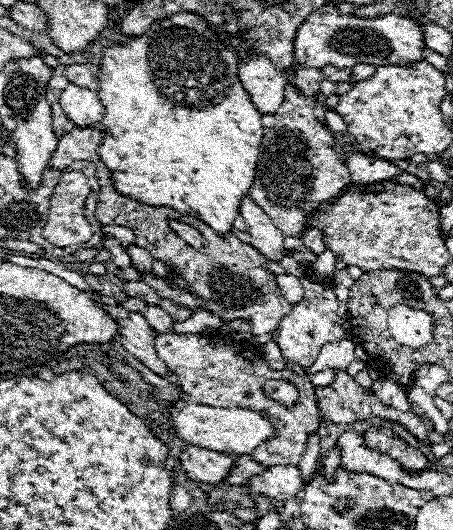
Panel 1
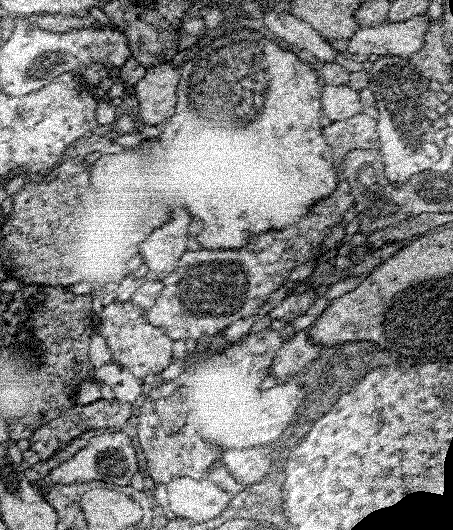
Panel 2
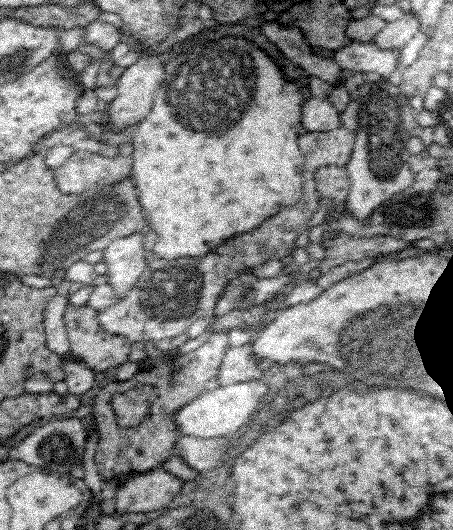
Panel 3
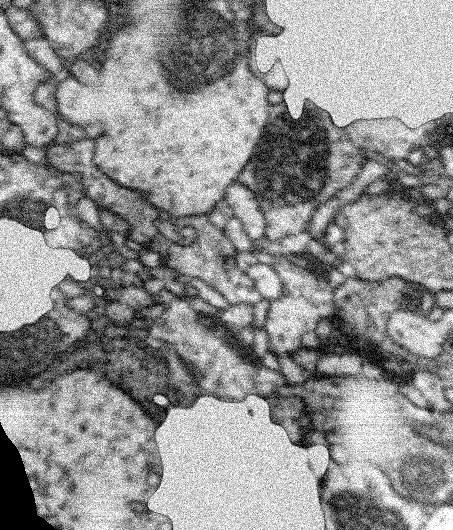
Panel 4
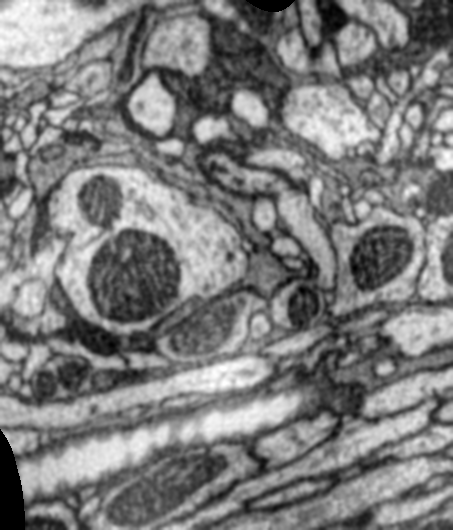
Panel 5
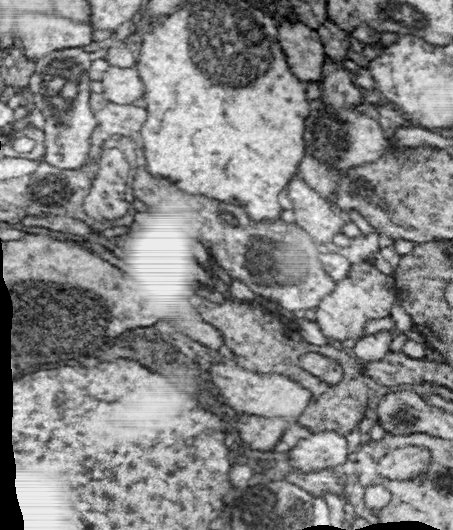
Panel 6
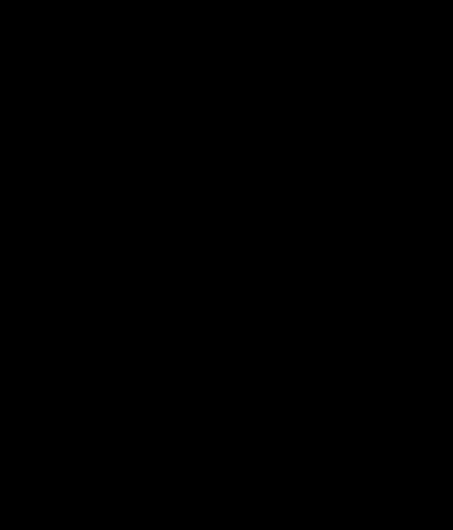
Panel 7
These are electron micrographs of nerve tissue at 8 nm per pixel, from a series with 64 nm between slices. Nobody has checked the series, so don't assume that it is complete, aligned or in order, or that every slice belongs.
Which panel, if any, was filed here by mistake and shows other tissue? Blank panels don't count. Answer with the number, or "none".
5

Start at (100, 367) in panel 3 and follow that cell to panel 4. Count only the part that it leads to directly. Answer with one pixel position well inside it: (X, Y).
(292, 324)

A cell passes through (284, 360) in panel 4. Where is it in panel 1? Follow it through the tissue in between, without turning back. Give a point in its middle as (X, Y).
(322, 379)

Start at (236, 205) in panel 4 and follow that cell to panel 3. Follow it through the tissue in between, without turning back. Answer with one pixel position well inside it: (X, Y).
(125, 258)

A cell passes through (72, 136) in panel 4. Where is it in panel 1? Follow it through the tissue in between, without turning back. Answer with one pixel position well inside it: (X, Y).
(61, 125)

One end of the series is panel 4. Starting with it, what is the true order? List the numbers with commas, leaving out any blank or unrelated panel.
4, 1, 6, 2, 3

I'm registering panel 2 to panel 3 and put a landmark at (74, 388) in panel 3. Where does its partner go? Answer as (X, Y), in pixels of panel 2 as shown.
(121, 397)

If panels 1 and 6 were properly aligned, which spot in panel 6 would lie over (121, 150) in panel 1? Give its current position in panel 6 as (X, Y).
(158, 129)

